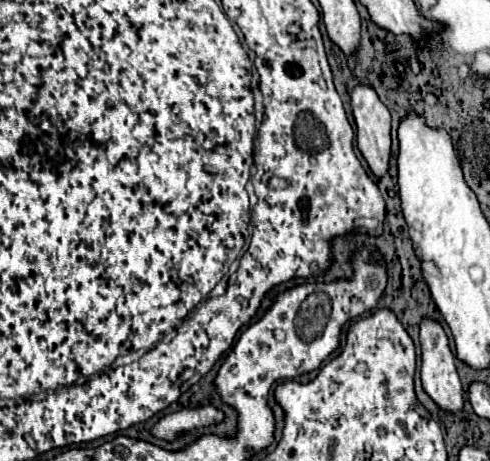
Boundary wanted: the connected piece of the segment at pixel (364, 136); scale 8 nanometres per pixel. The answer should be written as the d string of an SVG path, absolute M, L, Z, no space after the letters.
M355 85L351 91L353 119L357 125L357 147L371 171L381 177L391 157L391 115L373 87Z

